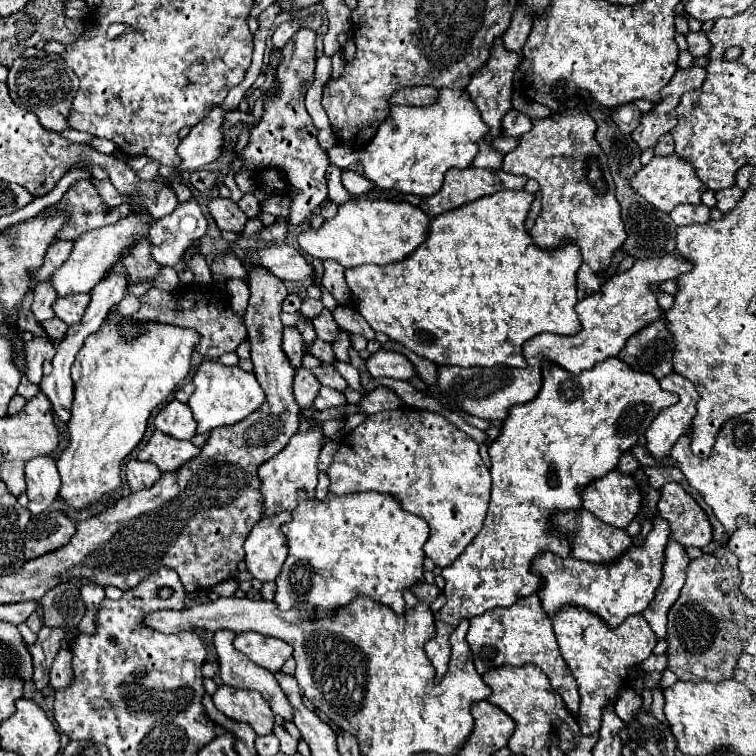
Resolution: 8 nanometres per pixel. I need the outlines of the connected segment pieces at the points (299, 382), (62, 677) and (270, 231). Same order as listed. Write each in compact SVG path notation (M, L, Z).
M298 369L294 377L294 397L300 407L310 407L318 395L320 383L308 369Z
M62 647L54 657L54 663L50 669L50 685L54 689L62 689L66 683L70 683L70 673L72 673L70 661L72 661L72 653L66 647Z
M278 219L278 223L262 229L262 239L266 241L282 241L286 237L286 223L284 219Z

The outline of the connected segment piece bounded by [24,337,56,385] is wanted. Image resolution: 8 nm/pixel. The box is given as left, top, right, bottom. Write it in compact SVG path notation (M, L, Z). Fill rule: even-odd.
M34 337L30 343L24 345L24 351L26 351L26 367L28 367L26 377L38 385L42 379L42 363L46 357L54 357L56 347L48 337Z

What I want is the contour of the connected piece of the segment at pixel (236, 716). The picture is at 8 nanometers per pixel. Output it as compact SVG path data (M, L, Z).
M220 685L212 695L214 705L226 717L252 725L256 735L270 735L274 727L274 713L258 691L234 689Z

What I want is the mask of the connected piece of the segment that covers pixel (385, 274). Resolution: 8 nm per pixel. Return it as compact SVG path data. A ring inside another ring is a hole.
M502 191L494 193L490 197L480 197L478 201L472 201L468 205L462 205L456 211L446 211L438 217L432 217L430 221L430 231L426 235L426 241L414 249L410 257L406 257L404 263L398 265L360 265L346 269L346 283L352 291L352 301L362 317L368 321L368 325L376 333L388 335L392 341L398 341L406 345L410 351L414 351L420 357L430 359L436 365L458 365L458 367L494 367L494 365L508 365L508 367L524 367L524 355L522 355L522 343L538 333L554 333L554 335L576 335L580 331L580 321L576 317L574 305L578 303L576 299L576 271L578 265L582 263L582 257L574 245L566 245L566 249L560 249L558 253L542 253L532 241L532 237L526 231L526 217L530 213L530 205L534 201L534 195L526 191Z

